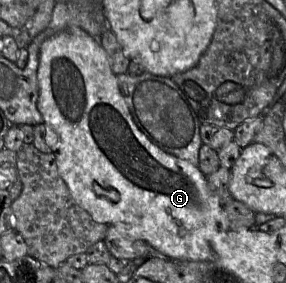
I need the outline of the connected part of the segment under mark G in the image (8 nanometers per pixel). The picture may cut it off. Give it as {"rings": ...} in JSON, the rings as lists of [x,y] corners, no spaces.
{"rings":[[[67,27],[66,30],[48,37],[40,46],[37,80],[39,86],[37,109],[41,113],[43,123],[46,127],[53,130],[56,134],[57,143],[55,155],[58,172],[66,183],[75,202],[86,210],[98,223],[124,227],[129,235],[146,241],[157,251],[173,261],[213,261],[214,251],[211,245],[213,231],[225,232],[227,230],[235,230],[230,225],[230,220],[224,211],[224,207],[211,190],[206,176],[202,174],[197,166],[187,160],[179,159],[167,153],[166,150],[137,128],[127,103],[119,89],[117,76],[111,70],[107,53],[100,45],[99,41],[88,35],[79,27]]]}

